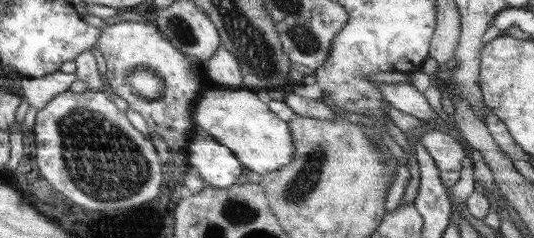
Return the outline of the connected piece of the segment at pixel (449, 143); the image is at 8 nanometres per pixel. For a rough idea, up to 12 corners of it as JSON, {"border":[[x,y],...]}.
{"border":[[435,127],[419,141],[441,171],[461,171],[461,141]]}

